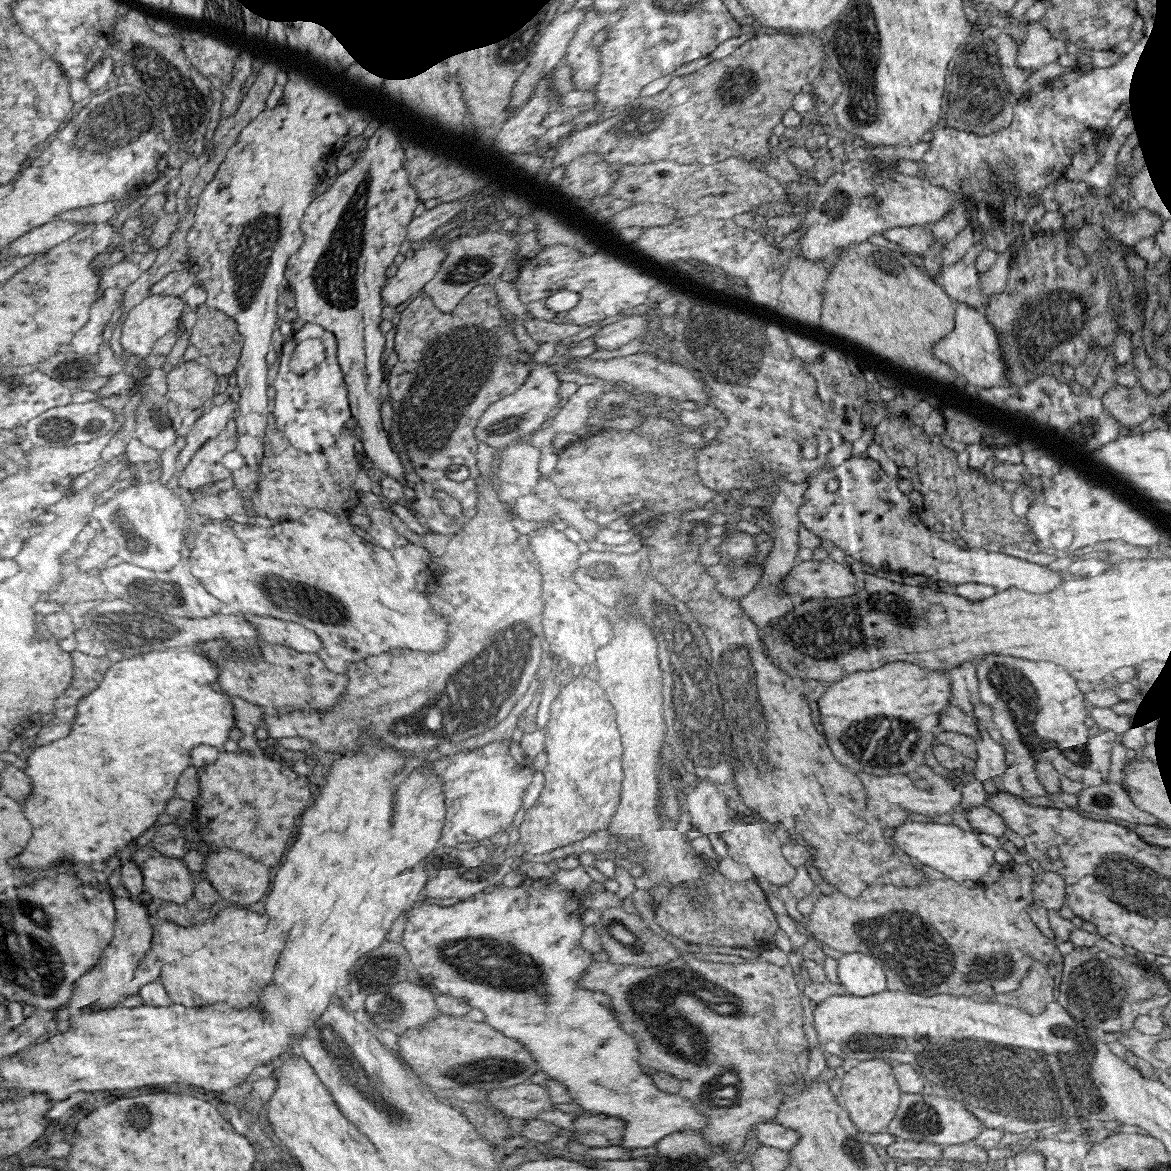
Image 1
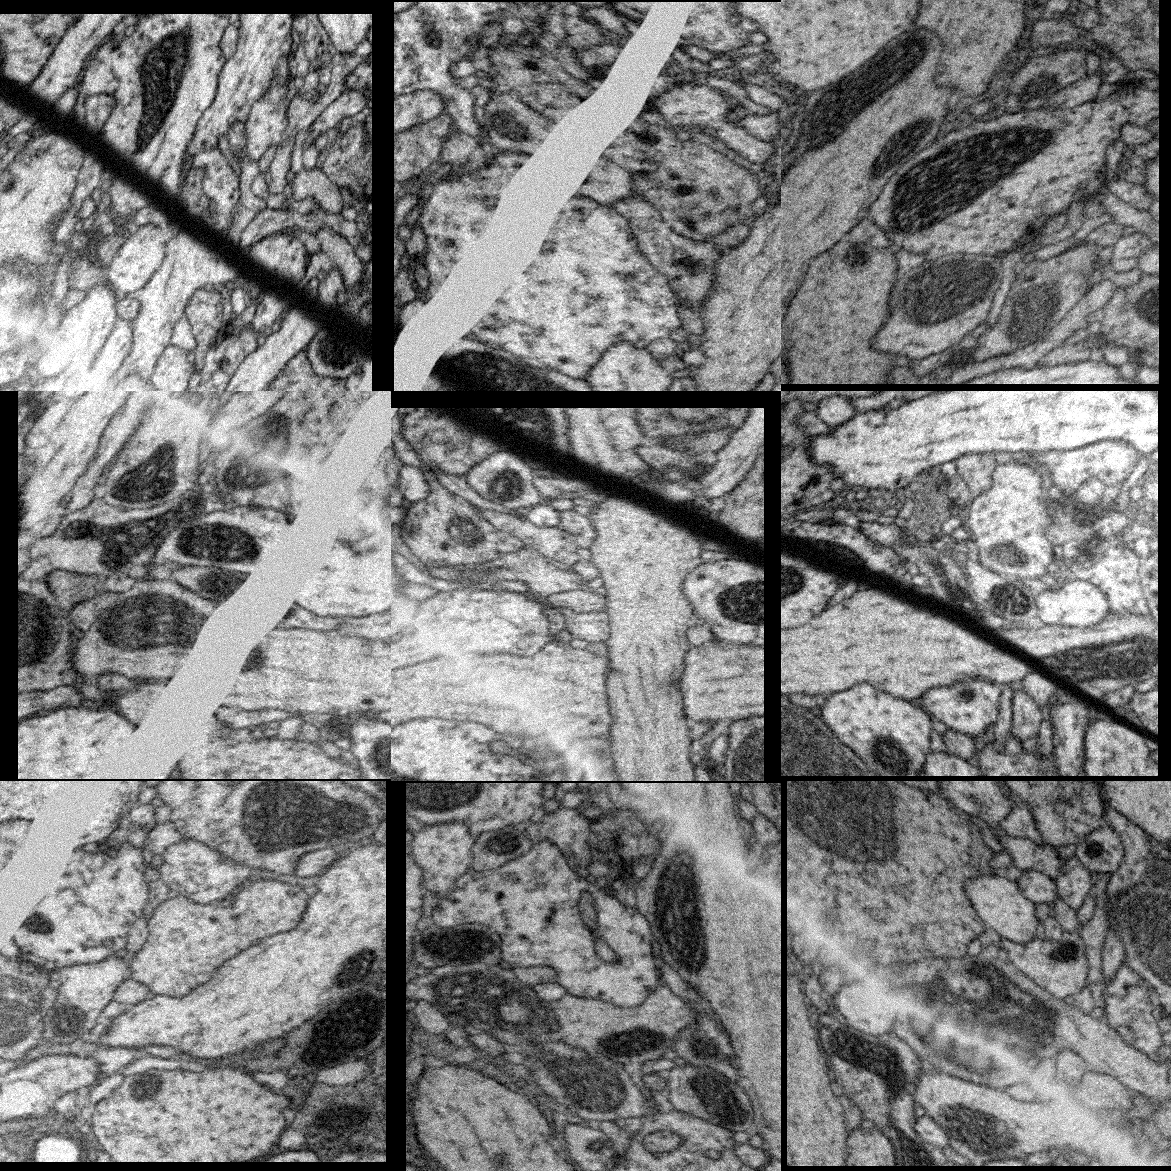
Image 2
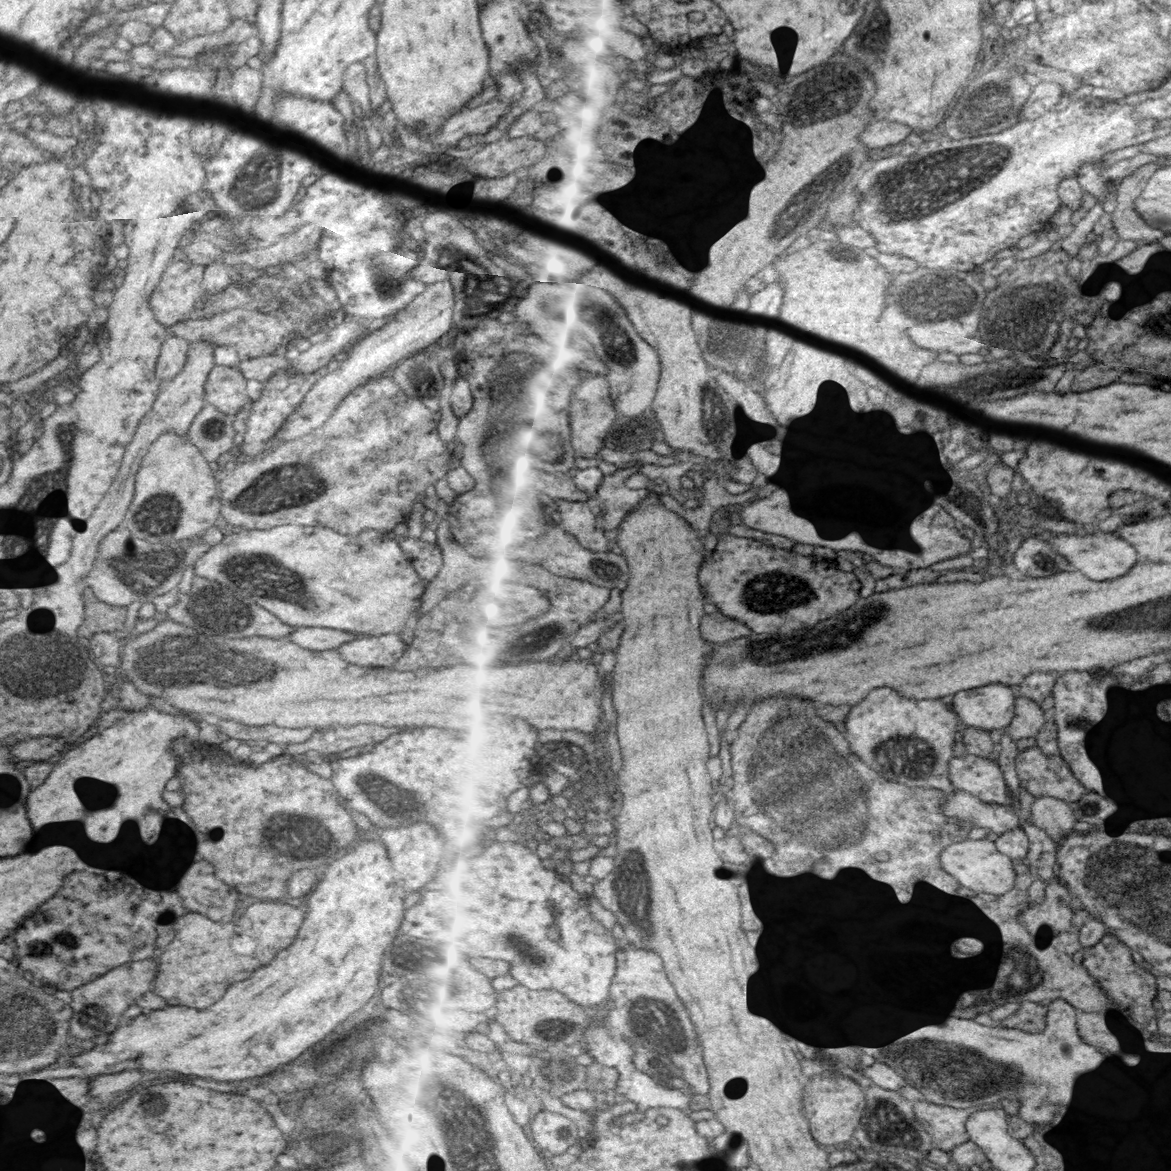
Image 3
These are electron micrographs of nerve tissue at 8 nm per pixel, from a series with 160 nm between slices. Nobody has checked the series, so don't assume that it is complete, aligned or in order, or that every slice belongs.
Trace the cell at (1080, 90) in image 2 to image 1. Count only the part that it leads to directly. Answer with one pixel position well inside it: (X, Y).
(1038, 49)

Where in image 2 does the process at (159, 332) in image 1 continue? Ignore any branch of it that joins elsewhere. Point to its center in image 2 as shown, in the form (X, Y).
(138, 258)

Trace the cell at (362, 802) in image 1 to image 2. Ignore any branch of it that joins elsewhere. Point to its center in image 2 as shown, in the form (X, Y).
(272, 989)

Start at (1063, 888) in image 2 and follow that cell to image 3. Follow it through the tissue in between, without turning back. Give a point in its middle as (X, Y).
(1056, 818)

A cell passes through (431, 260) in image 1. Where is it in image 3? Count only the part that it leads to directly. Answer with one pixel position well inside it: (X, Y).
(425, 319)

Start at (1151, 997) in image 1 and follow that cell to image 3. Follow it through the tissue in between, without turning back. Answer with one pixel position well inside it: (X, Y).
(1109, 962)

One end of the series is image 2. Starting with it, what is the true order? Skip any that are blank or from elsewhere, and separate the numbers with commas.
2, 3, 1

